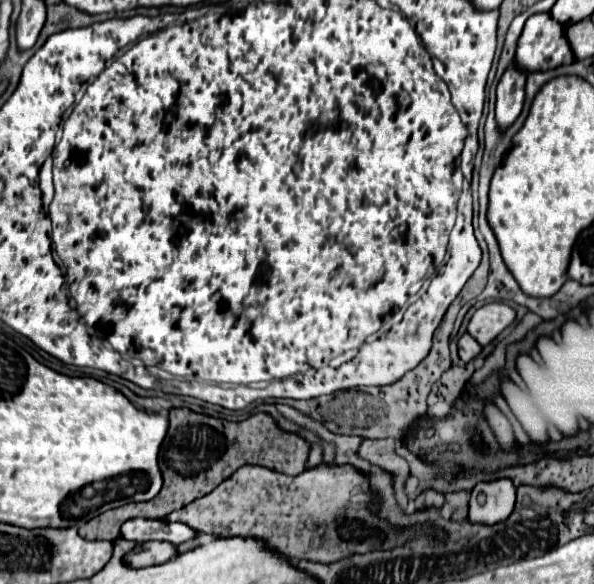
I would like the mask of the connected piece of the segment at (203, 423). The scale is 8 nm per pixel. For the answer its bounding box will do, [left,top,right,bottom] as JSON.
[78,408,308,540]

